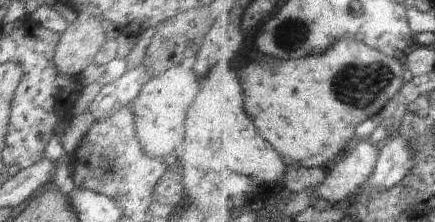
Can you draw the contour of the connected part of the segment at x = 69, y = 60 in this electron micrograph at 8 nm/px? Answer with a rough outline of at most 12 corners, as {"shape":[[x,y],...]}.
{"shape":[[83,16],[60,33],[54,63],[79,76],[106,38],[101,18]]}

